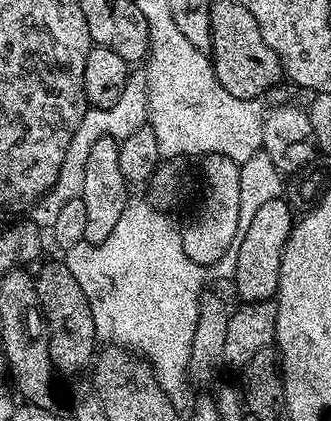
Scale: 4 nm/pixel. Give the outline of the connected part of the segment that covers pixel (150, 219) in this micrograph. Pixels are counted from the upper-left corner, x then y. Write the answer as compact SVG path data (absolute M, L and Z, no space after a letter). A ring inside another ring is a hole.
M130 199L113 232L103 242L88 244L81 240L64 253L63 261L89 302L96 337L100 341L105 340L104 343L124 347L147 361L162 390L172 401L179 402L187 390L189 356L192 354L193 333L199 319L199 304L207 272L204 267L189 260L182 231L176 229L168 218L150 201Z

